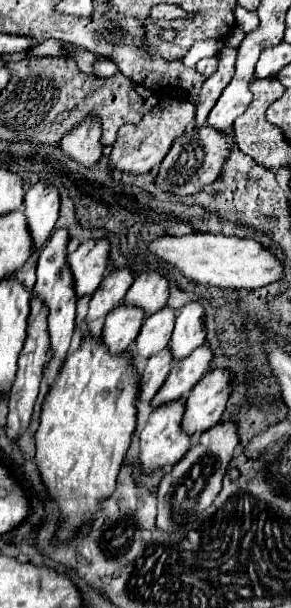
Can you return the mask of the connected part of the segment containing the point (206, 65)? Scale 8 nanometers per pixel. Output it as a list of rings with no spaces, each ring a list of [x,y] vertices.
[[[212,56],[212,58],[202,58],[198,64],[196,64],[196,70],[204,76],[204,78],[210,78],[210,74],[214,74],[218,66],[218,56]]]

